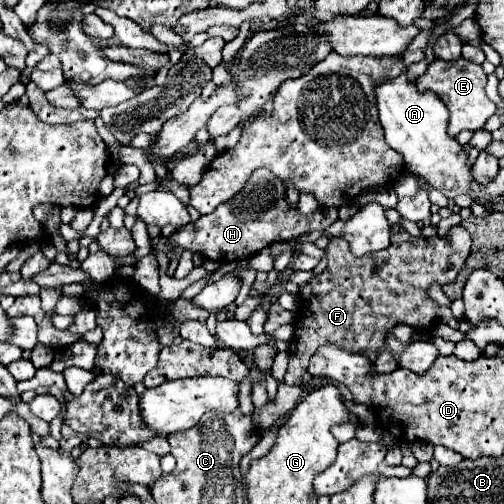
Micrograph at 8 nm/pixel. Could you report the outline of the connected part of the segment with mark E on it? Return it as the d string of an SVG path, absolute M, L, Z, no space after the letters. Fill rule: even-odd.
M463 57L457 61L435 59L433 63L429 63L429 69L417 79L417 87L429 89L435 95L439 95L439 99L449 109L449 135L451 137L455 137L457 133L461 133L465 129L479 131L487 123L487 119L497 111L495 103L489 101L485 95L485 83L487 83L487 75L485 75L483 67L471 63Z

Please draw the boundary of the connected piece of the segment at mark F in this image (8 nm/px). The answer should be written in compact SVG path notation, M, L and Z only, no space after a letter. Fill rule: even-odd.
M463 227L451 229L449 237L451 237L451 243L445 243L445 239L437 237L437 235L425 239L425 237L411 237L407 231L395 231L391 235L393 243L385 251L363 255L363 257L353 257L347 241L341 237L333 237L325 249L327 269L309 281L313 285L311 297L305 303L303 317L301 317L301 313L297 315L295 341L291 341L291 347L297 349L293 353L297 353L297 355L289 357L289 369L285 375L285 383L295 385L303 379L303 375L307 373L307 369L303 369L303 367L307 367L313 351L321 345L331 343L331 345L339 345L341 349L345 349L349 353L363 353L363 355L371 357L371 355L377 355L383 351L387 331L391 331L399 323L411 325L417 331L431 331L439 323L439 317L437 317L439 305L427 295L427 289L433 281L439 281L441 287L451 283L459 275L459 271L469 255L469 249L471 249L471 237Z

